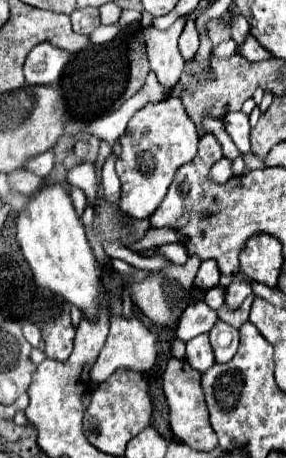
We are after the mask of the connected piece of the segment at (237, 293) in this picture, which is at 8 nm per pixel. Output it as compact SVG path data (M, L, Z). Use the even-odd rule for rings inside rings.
M242 278L234 280L230 284L230 288L228 288L228 294L226 294L226 306L238 308L248 294L252 294L252 284L246 282L246 280L242 280Z

